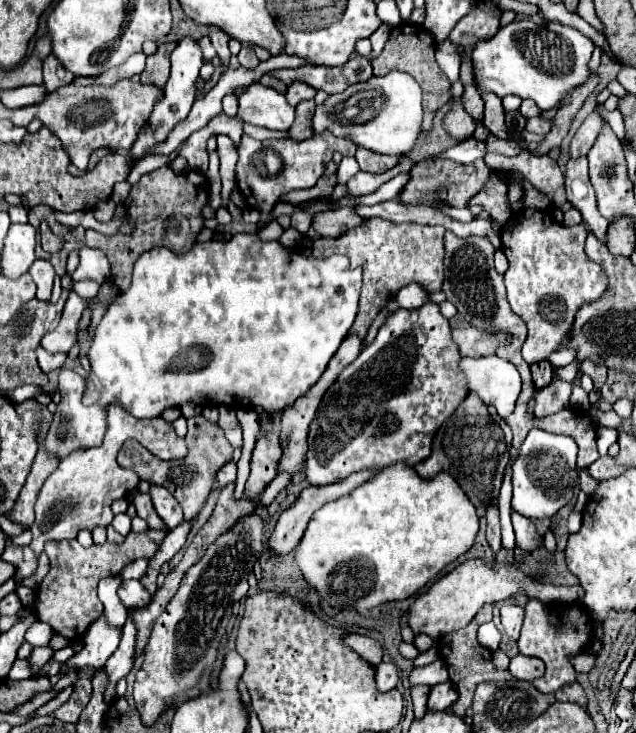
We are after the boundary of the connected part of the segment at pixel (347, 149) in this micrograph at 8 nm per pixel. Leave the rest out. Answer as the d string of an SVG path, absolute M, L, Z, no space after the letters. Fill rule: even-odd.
M330 131L316 133L314 137L306 141L294 141L294 139L266 139L256 141L250 137L242 137L238 147L238 187L244 195L244 199L254 207L262 211L262 221L270 221L270 209L274 203L278 203L280 195L292 191L292 189L308 189L314 187L320 179L326 163L332 159L334 151L342 153L354 153L354 143L350 139L342 139L332 135Z

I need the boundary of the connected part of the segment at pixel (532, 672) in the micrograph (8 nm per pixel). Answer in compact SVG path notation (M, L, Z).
M516 655L510 661L508 671L512 673L514 679L518 681L532 681L536 677L542 677L544 673L544 663L536 657L524 657L524 655Z

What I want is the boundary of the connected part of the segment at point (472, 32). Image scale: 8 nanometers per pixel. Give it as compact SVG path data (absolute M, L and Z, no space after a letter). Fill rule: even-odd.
M476 7L458 21L454 31L450 33L450 41L454 45L462 45L470 53L478 41L490 39L498 31L498 25L500 25L498 11L484 11Z

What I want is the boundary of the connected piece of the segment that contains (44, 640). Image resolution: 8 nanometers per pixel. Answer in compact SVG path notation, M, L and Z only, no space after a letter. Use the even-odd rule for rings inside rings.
M34 621L34 625L30 625L30 629L26 631L26 641L30 645L34 645L34 647L36 645L48 645L52 635L54 635L54 631L52 631L52 627L48 623Z

